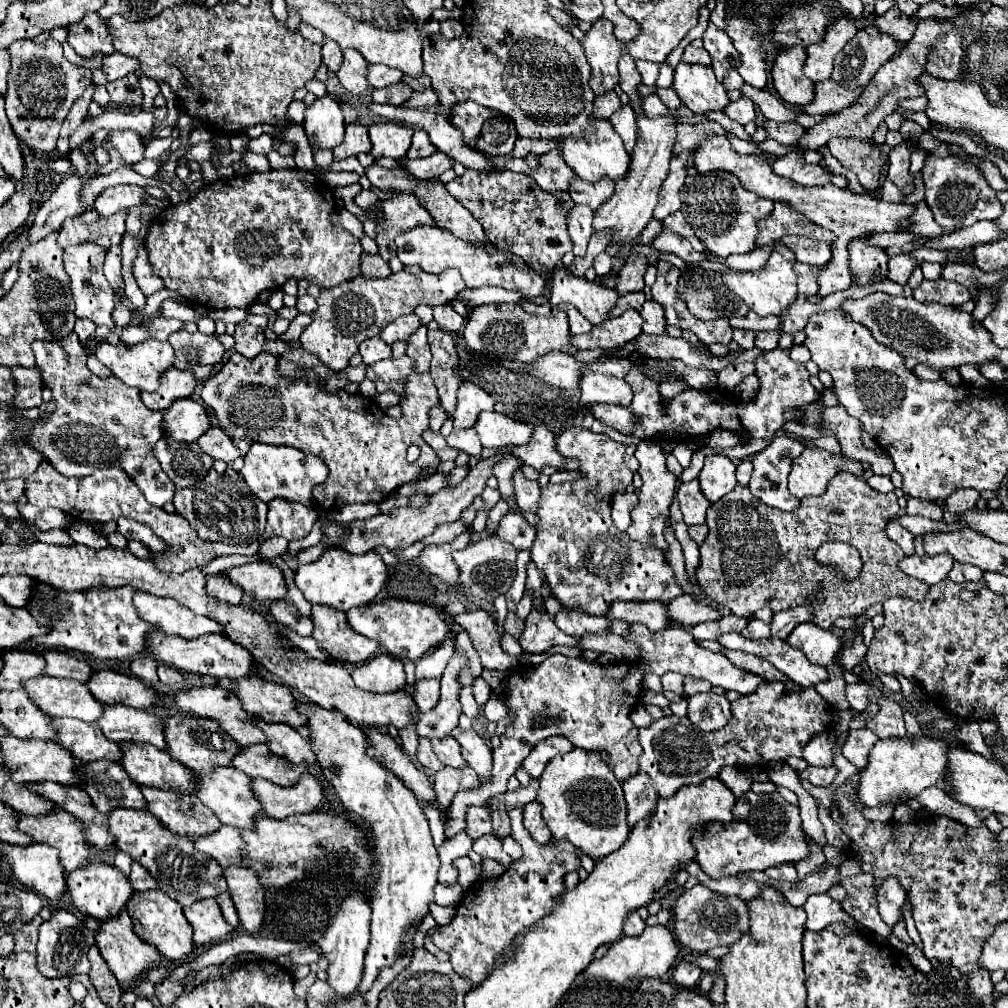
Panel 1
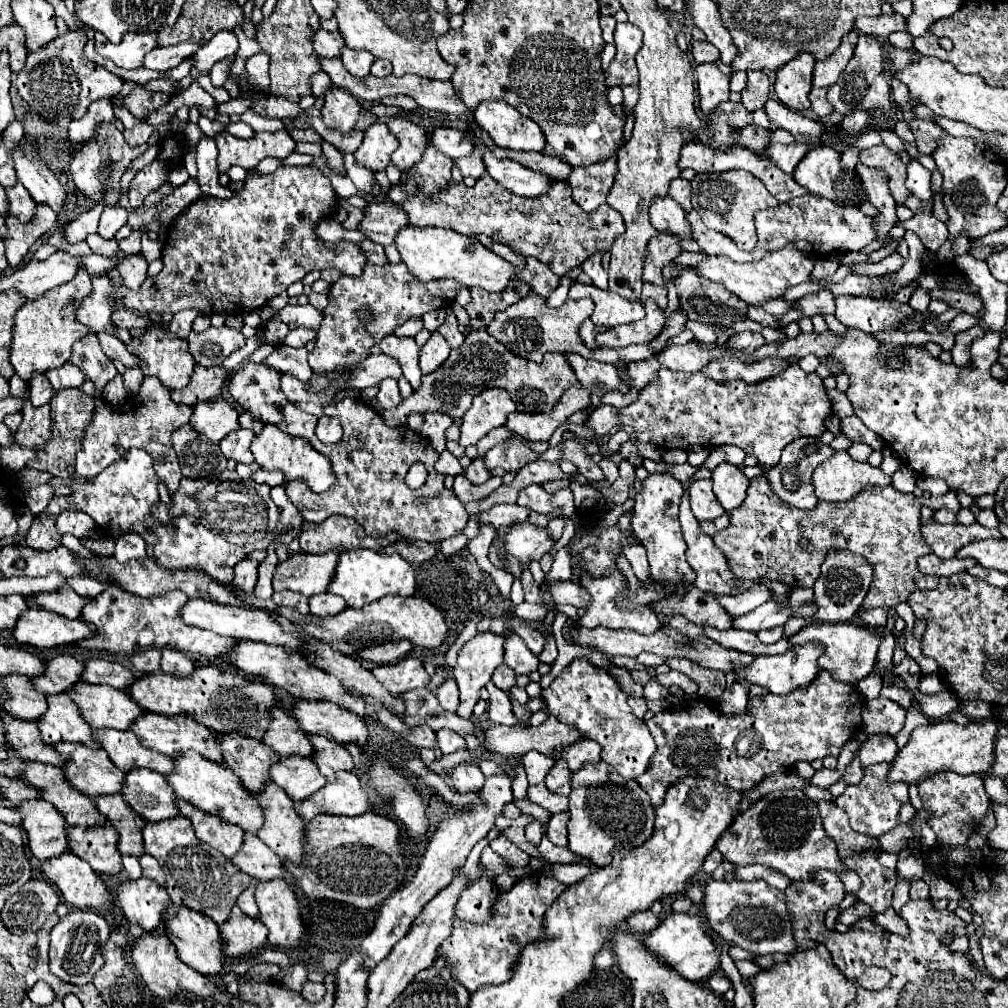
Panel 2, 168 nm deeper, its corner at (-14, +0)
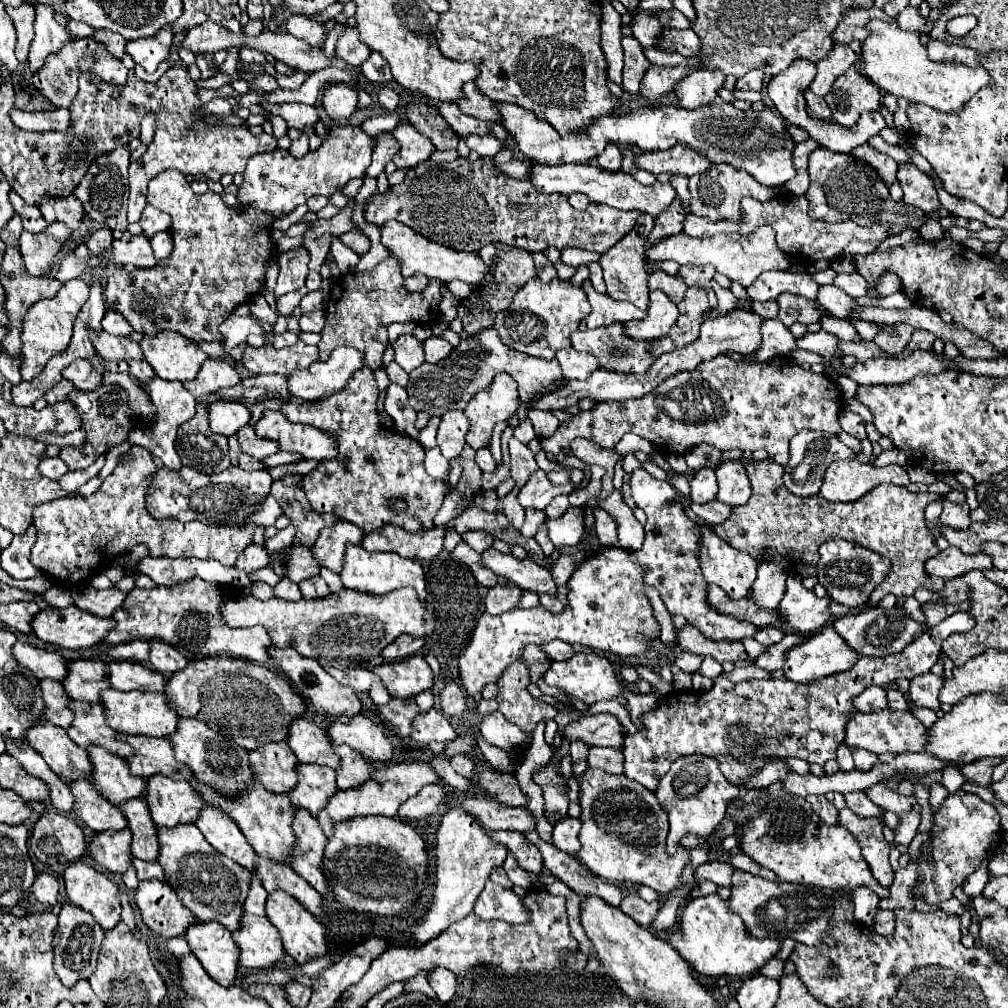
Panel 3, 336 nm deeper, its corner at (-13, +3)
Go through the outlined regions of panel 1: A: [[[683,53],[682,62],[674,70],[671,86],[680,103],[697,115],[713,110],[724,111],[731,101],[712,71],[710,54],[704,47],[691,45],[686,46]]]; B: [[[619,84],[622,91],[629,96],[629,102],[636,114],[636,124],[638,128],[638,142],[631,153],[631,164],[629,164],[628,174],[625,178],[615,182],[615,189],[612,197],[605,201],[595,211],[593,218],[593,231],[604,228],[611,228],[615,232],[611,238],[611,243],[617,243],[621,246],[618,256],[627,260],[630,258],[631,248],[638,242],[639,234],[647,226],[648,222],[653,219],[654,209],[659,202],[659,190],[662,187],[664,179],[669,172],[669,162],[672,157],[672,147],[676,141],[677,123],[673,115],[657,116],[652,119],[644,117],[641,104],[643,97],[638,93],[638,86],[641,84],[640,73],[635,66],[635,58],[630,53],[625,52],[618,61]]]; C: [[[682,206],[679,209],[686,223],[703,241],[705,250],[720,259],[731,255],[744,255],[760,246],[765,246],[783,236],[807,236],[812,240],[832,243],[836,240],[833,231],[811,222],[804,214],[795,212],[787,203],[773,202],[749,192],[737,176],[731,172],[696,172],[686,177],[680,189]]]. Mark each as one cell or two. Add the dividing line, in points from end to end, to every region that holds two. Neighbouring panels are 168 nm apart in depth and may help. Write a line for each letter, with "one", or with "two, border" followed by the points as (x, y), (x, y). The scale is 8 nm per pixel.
A: two, border (682, 61), (702, 63), (710, 66)
B: one
C: two, border (775, 203), (771, 213), (757, 223), (759, 232), (755, 243), (756, 247)

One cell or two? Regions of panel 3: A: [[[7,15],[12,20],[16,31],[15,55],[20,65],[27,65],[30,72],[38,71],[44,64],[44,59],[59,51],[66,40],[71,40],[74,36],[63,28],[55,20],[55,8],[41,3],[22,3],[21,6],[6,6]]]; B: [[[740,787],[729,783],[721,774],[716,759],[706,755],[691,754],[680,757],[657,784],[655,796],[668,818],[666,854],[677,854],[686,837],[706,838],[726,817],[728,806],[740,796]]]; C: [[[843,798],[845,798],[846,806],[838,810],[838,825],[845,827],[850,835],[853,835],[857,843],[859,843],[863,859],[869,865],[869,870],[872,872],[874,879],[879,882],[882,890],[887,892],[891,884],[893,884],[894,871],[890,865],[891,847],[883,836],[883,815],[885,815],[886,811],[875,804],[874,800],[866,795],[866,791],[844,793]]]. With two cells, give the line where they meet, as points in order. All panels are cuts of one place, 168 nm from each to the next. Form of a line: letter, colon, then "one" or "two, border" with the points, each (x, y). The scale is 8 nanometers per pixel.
A: two, border (34, 5), (33, 35), (27, 55), (27, 64)
B: one
C: two, border (846, 805), (858, 817), (873, 817), (883, 824)

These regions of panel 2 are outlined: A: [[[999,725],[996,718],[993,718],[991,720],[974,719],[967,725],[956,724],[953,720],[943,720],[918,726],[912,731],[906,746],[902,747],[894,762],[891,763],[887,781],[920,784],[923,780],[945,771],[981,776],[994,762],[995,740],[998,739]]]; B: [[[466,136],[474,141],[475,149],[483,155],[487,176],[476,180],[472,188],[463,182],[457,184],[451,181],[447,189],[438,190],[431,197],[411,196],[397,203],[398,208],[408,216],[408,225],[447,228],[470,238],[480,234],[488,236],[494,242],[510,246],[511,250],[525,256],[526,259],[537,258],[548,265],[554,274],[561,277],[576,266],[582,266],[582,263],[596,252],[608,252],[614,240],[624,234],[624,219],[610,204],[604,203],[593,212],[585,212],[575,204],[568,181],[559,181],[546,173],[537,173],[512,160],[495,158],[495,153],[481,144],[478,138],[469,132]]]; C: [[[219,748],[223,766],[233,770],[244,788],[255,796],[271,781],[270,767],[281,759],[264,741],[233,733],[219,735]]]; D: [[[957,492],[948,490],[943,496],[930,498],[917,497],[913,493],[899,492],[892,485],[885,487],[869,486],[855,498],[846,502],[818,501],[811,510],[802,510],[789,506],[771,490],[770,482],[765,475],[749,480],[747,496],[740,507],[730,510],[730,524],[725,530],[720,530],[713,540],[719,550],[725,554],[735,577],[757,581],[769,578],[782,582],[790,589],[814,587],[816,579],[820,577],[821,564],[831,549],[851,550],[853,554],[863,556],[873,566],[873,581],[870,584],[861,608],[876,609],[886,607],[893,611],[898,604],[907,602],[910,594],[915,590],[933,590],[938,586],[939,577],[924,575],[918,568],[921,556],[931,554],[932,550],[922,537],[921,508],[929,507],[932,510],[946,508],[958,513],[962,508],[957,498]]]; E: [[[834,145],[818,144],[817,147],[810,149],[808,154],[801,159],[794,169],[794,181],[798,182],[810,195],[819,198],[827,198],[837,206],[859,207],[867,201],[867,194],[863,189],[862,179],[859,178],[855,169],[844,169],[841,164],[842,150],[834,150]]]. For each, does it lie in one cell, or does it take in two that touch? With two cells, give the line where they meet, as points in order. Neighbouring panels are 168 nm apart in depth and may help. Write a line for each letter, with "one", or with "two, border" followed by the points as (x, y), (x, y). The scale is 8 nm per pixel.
A: one
B: two, border (487, 175), (511, 192), (528, 197), (535, 197), (545, 193), (557, 179)
C: one
D: one
E: one

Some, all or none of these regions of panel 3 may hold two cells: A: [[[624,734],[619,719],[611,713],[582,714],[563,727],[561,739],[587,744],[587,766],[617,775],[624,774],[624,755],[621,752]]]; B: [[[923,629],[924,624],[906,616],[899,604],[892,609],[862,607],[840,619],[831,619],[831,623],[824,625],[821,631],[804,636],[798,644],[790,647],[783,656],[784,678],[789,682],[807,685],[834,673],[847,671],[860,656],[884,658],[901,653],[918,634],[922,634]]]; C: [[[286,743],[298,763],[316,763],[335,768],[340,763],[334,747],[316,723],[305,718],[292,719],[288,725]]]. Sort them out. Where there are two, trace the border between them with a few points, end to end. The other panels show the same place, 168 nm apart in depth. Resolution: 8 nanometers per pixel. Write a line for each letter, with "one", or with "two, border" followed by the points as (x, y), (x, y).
A: two, border (588, 746), (600, 745), (620, 749)
B: two, border (831, 623), (833, 631), (854, 652), (860, 655)
C: one

